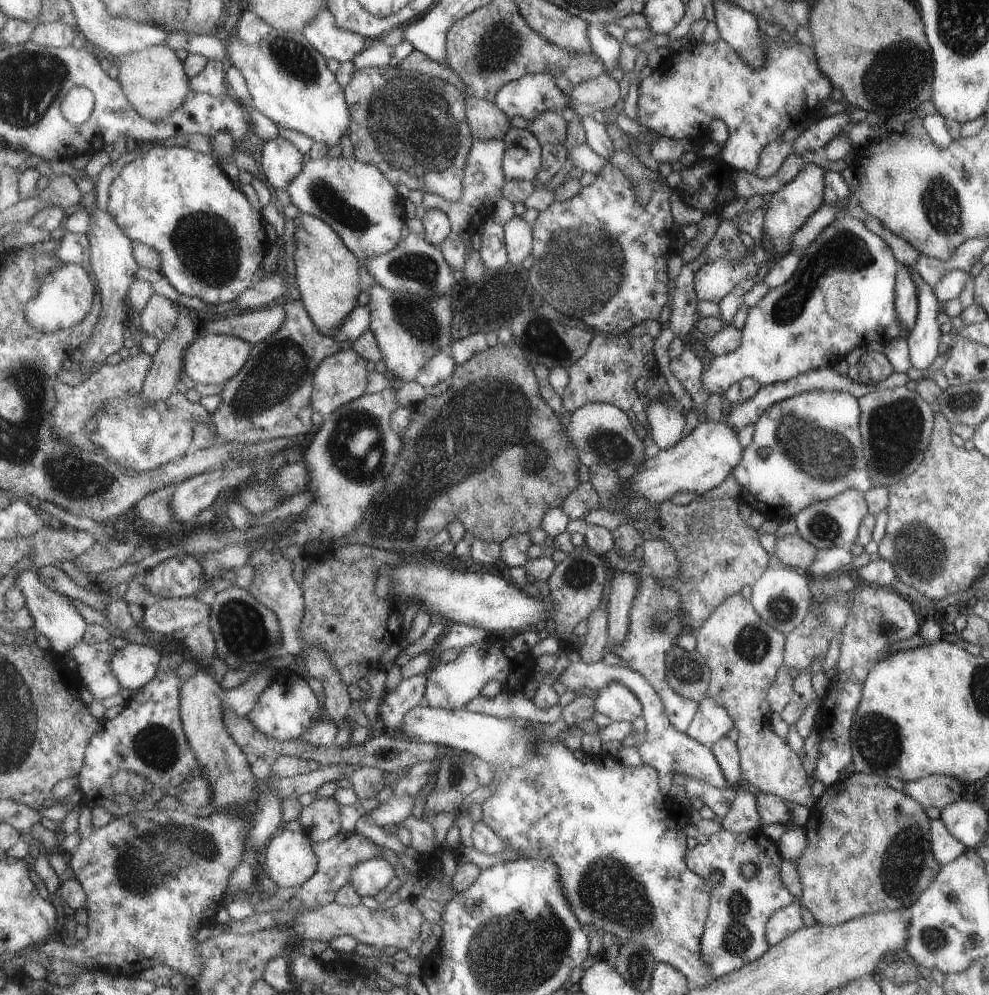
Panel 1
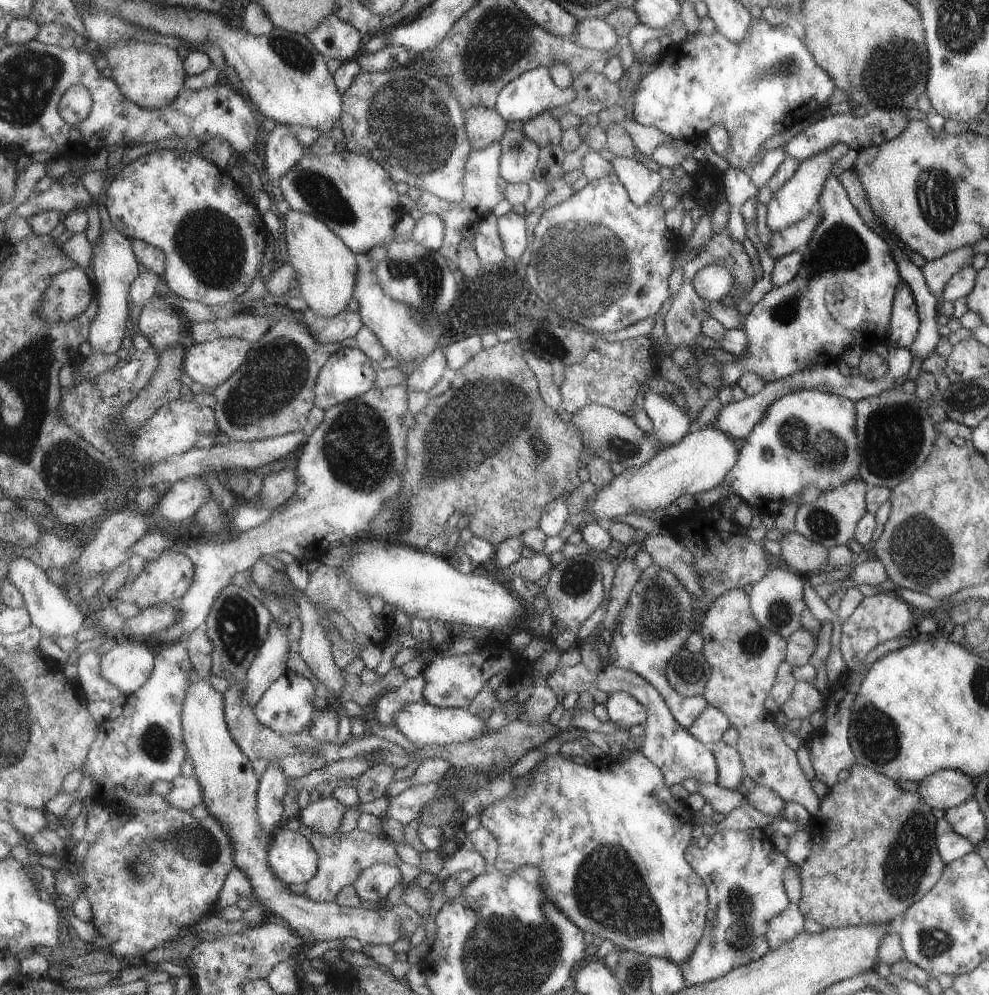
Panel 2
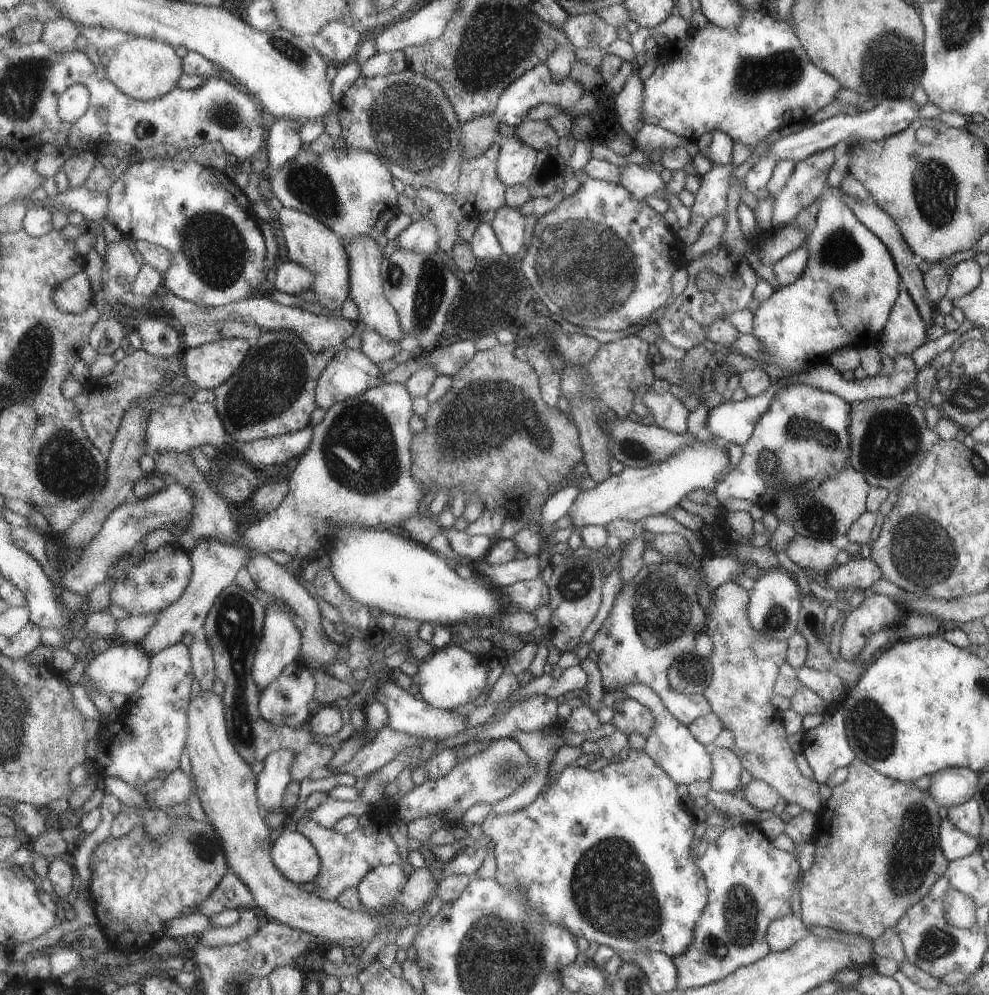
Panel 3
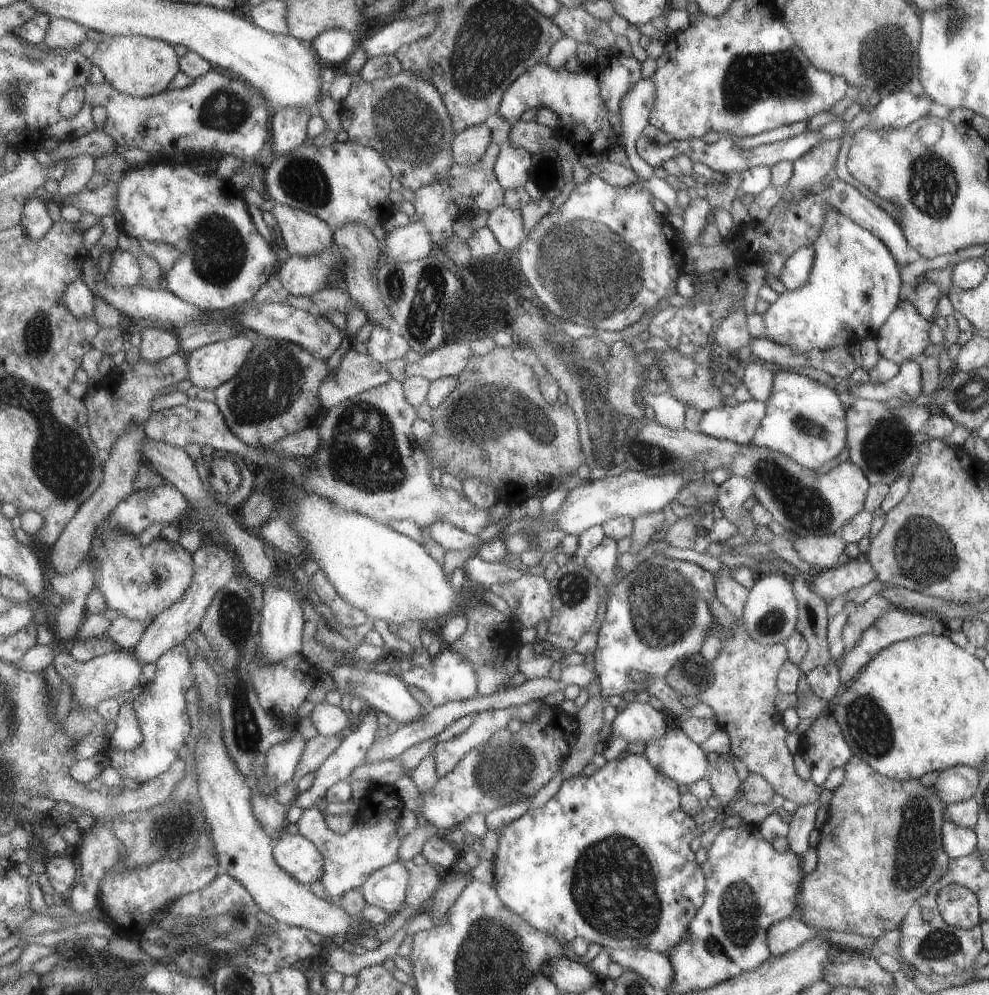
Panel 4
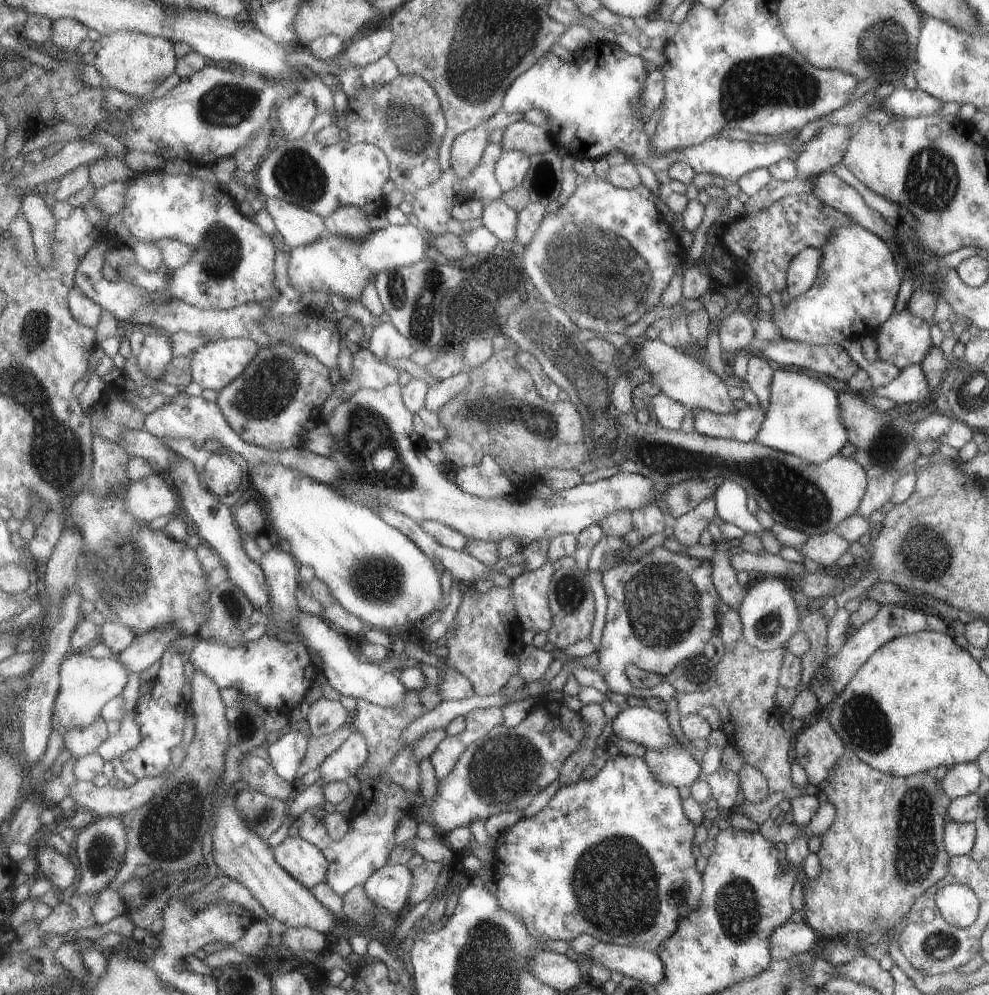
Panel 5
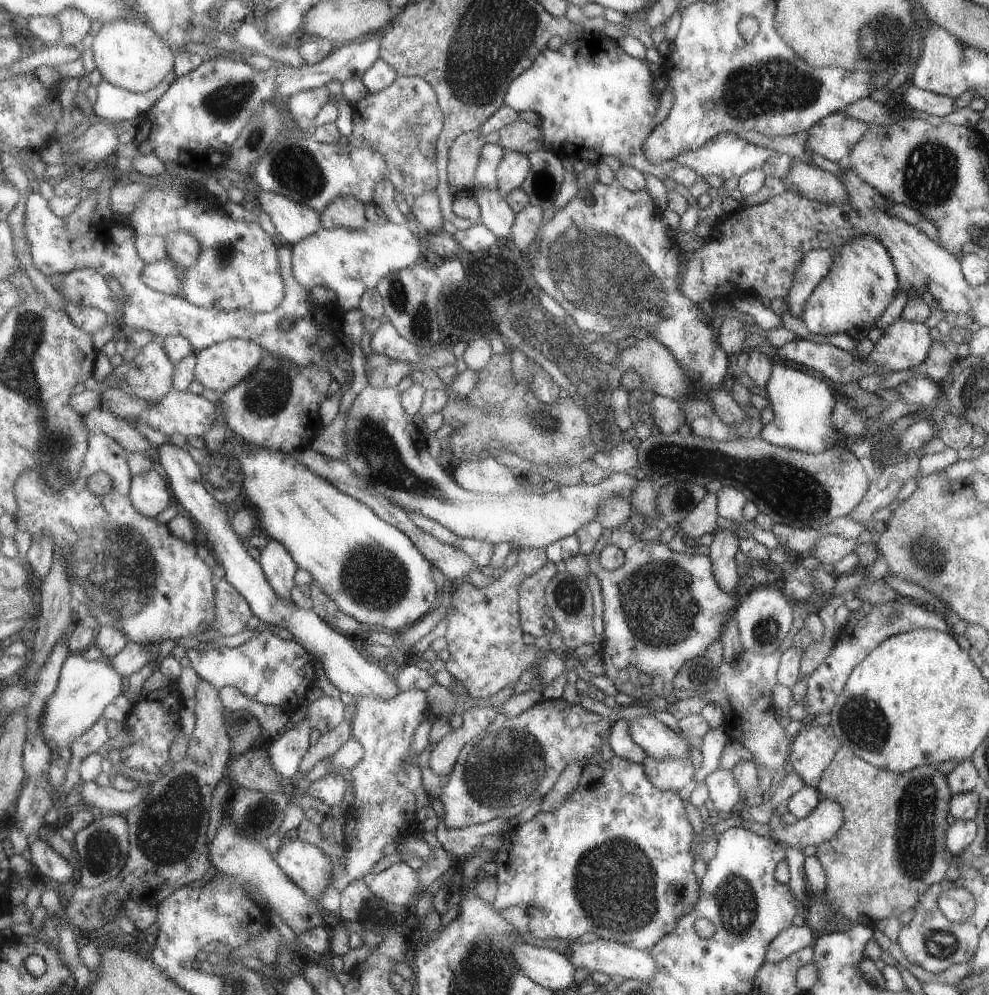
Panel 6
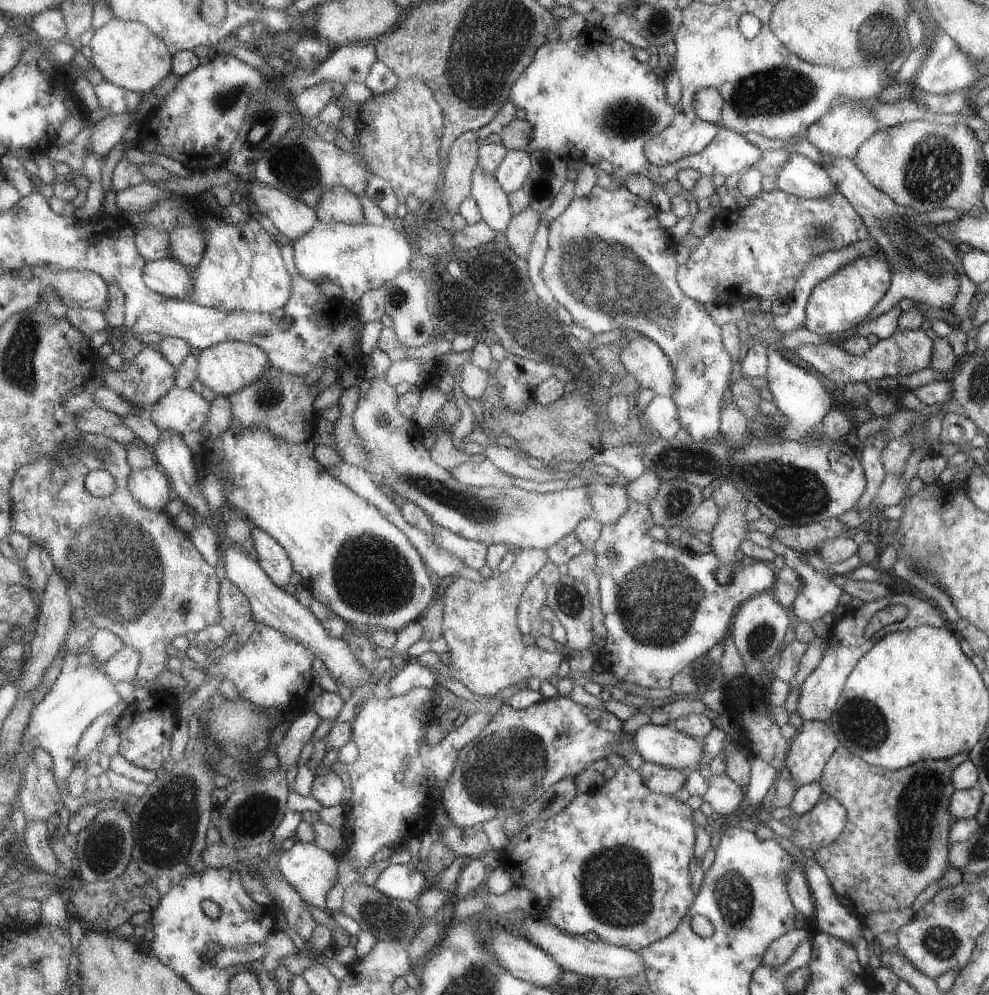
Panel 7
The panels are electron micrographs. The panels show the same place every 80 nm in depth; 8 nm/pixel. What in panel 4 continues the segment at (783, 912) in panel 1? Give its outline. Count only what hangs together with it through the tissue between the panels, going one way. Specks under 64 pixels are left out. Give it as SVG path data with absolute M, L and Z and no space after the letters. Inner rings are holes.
M798 917L784 918L769 929L768 943L772 954L780 957L800 949L801 945L815 936L817 936L817 931L802 923Z

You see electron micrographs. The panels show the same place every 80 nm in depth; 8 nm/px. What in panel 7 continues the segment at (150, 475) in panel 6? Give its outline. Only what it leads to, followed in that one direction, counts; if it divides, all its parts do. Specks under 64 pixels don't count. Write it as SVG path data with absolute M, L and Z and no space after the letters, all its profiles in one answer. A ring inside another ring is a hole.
M159 466L132 470L128 489L135 501L146 509L162 511L175 497L168 474Z

